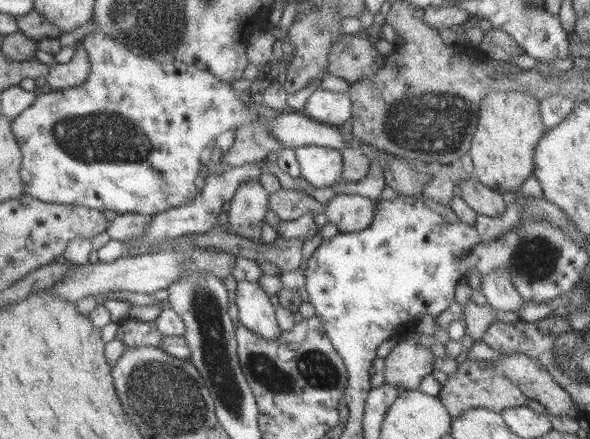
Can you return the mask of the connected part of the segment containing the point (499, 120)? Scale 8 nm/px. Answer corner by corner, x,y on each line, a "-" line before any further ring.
494,91
486,95
481,101
477,131
473,135
470,146
470,155
475,167
473,179
501,195
517,192
533,175
535,148
541,136
547,131
541,123
539,102
526,91

